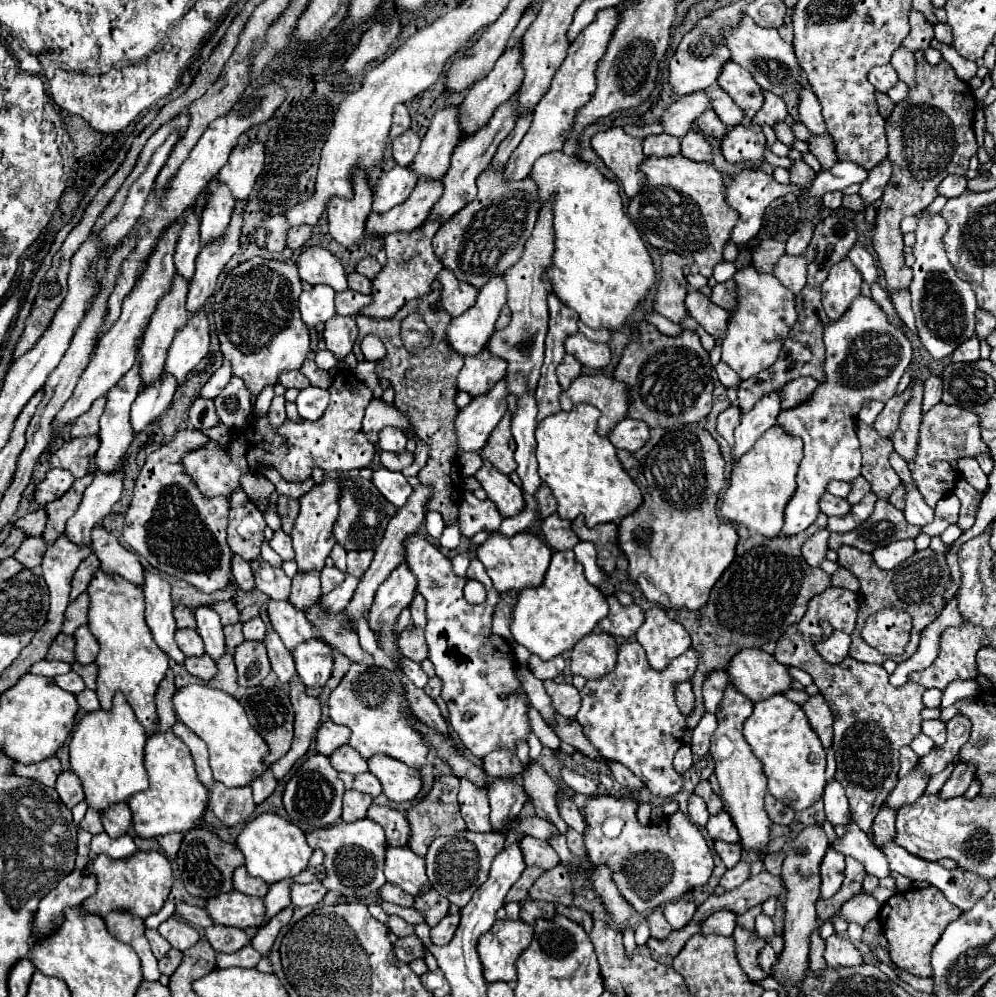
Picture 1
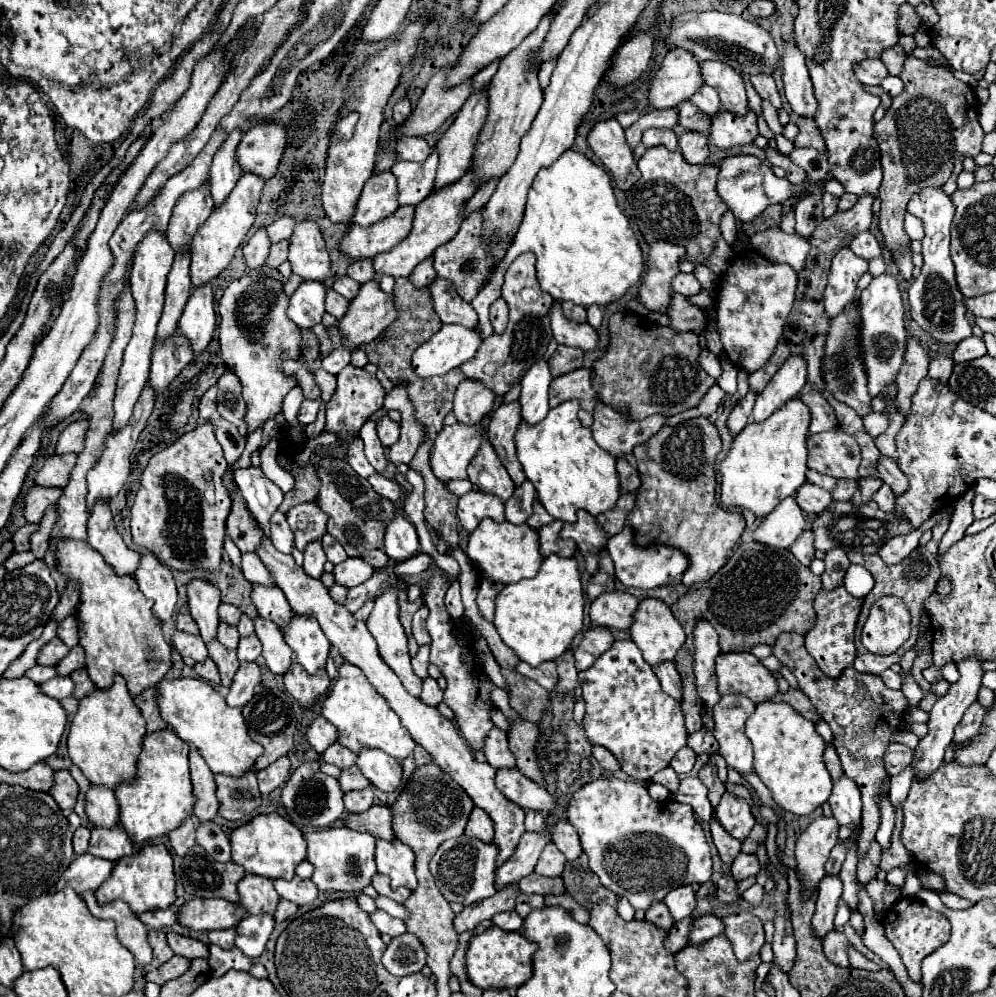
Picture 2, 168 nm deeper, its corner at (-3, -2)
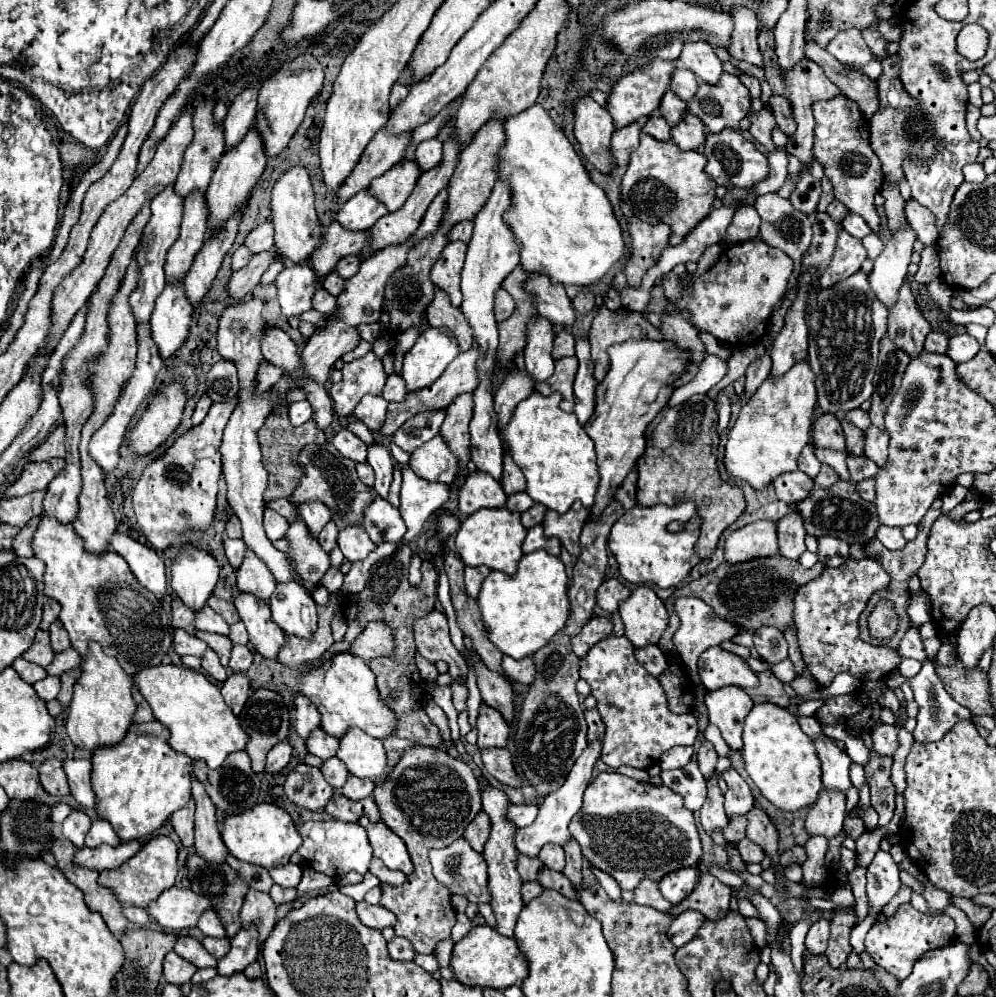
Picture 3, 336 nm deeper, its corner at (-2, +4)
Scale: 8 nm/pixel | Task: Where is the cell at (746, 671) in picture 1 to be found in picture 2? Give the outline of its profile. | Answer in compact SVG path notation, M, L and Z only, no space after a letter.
M722 653L716 659L720 695L736 693L754 703L770 701L778 693L776 677L752 653Z

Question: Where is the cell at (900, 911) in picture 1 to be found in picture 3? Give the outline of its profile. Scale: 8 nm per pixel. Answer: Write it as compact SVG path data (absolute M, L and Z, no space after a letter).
M903 903L897 907L895 915L875 923L867 937L865 937L865 951L867 955L883 969L887 969L891 975L895 975L899 981L903 977L907 977L907 973L911 973L913 963L927 951L931 949L939 949L949 945L951 941L955 941L955 921L947 915L925 915L917 909L911 907L911 903Z

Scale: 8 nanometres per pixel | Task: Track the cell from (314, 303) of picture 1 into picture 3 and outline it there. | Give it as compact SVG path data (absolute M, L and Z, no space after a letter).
M307 263L287 265L275 279L277 299L281 313L287 317L297 317L303 311L311 309L311 297L317 289L315 273Z

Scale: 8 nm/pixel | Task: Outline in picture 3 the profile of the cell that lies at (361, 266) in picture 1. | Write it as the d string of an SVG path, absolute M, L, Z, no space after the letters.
M347 255L341 261L337 261L337 265L335 265L335 273L343 279L351 277L355 271L359 271L359 259L355 255Z

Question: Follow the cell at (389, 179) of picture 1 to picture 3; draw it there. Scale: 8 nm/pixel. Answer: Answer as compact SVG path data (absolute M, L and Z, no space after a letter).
M363 189L339 209L337 221L349 231L365 231L373 227L383 215L387 215L387 209L383 209L383 205L379 205L379 201L375 201L375 197Z

